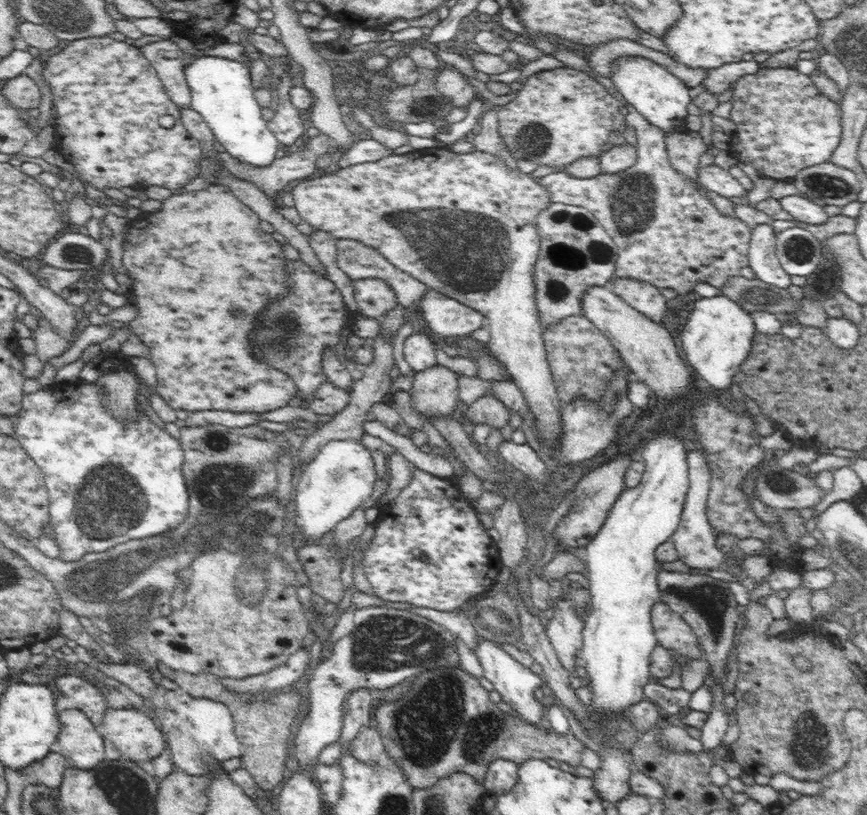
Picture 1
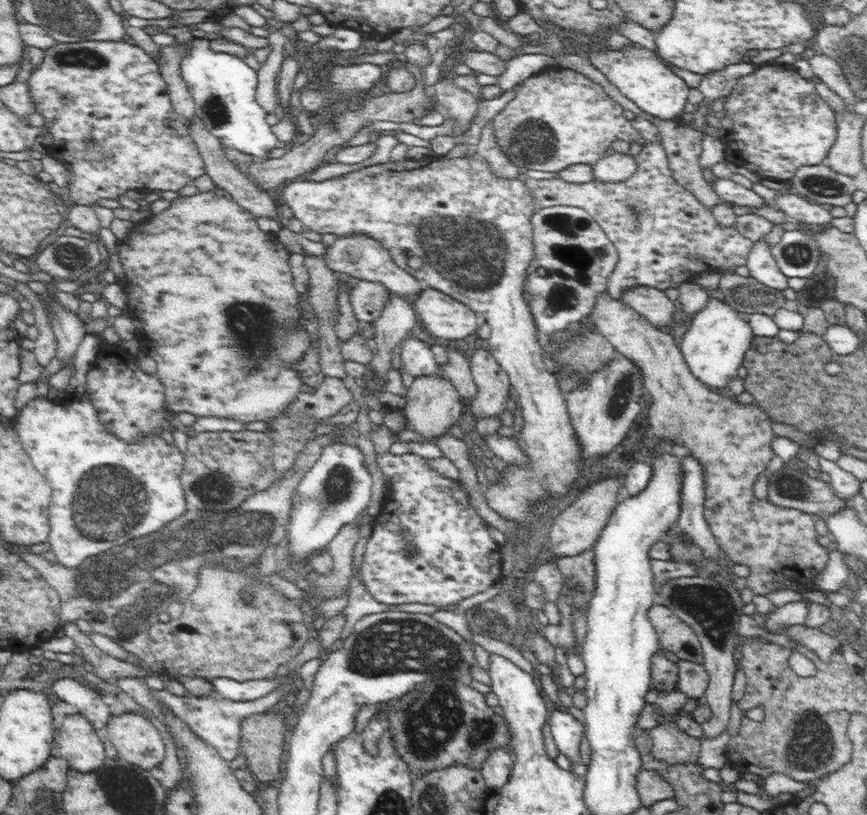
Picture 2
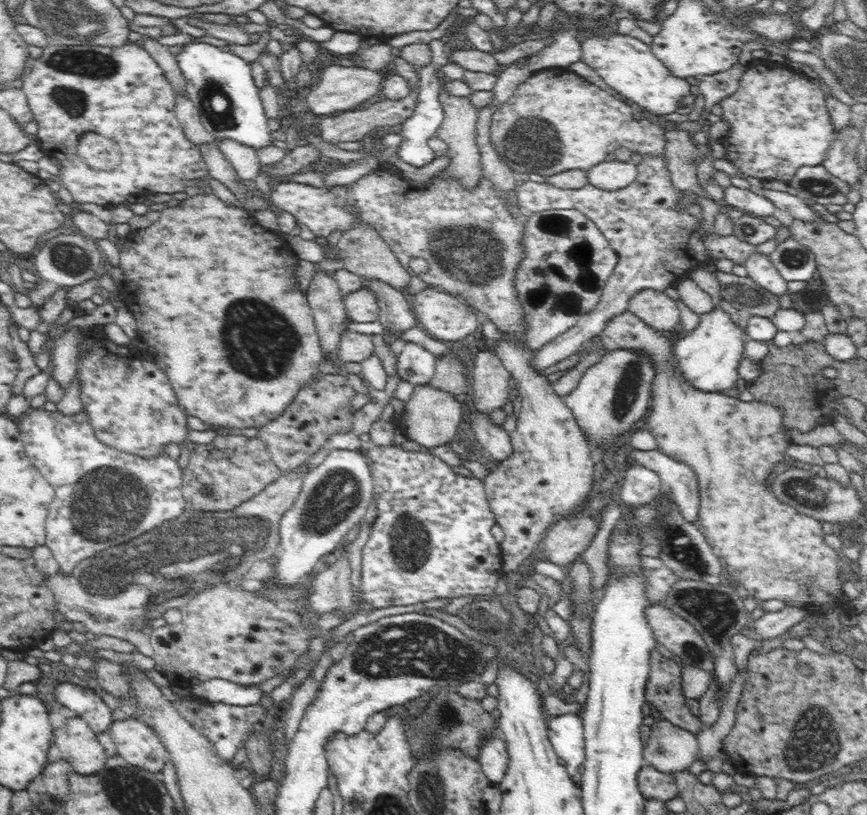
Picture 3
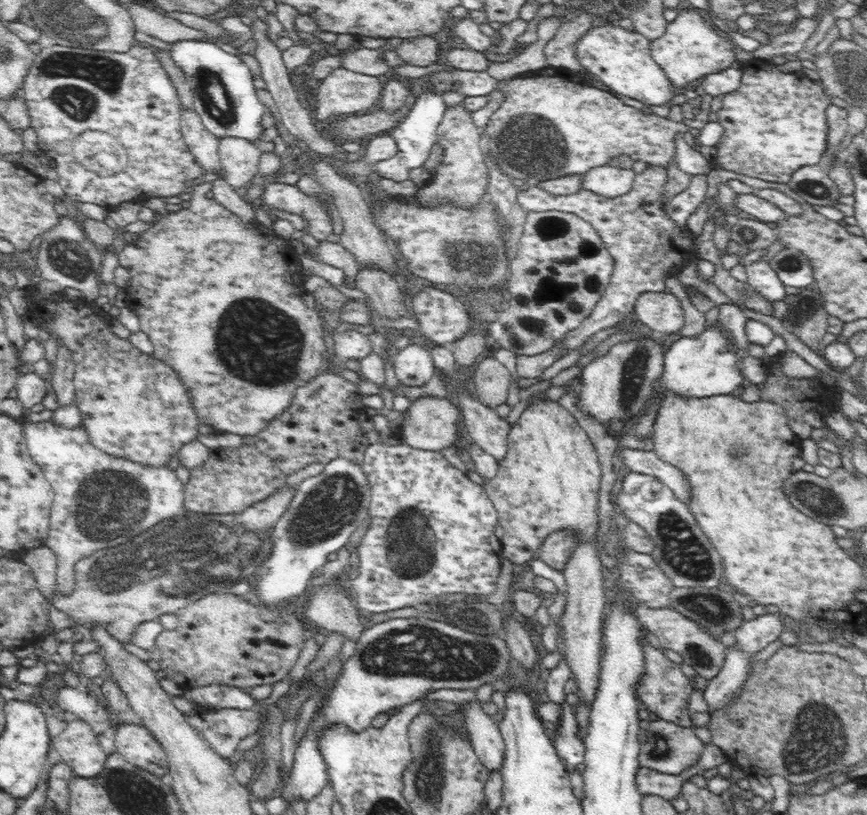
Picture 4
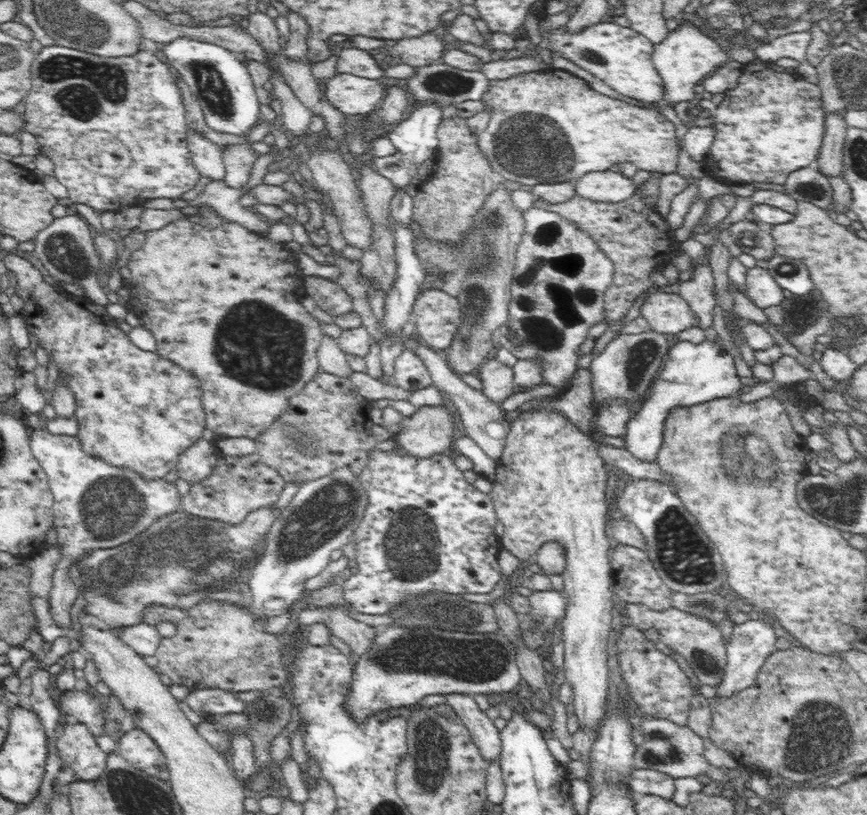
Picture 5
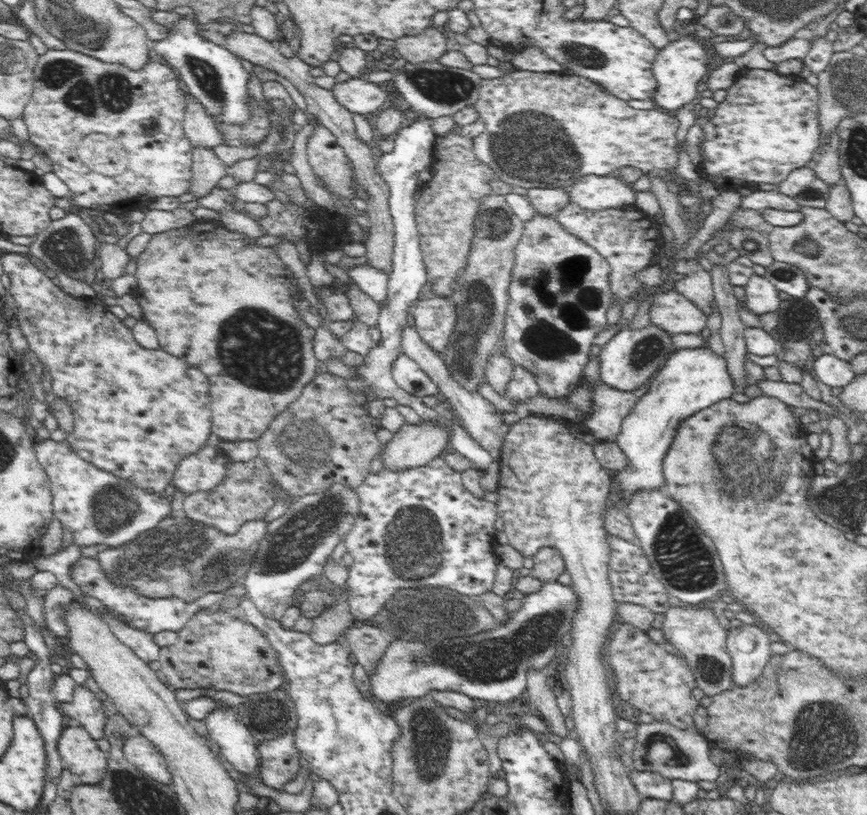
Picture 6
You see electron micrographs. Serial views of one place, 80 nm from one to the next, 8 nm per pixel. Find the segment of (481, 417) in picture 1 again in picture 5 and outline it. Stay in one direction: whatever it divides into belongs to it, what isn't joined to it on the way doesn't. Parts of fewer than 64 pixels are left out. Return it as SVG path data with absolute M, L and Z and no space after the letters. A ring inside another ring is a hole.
M494 357L481 366L477 376L482 381L481 391L495 403L500 404L512 394L513 370L504 366Z

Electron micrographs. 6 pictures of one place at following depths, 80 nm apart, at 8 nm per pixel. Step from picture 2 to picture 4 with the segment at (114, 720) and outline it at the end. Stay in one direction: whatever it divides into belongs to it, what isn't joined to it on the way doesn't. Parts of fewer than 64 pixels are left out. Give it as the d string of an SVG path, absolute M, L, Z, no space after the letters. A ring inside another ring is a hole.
M120 724L113 736L117 752L128 763L160 778L168 773L164 749L144 726Z

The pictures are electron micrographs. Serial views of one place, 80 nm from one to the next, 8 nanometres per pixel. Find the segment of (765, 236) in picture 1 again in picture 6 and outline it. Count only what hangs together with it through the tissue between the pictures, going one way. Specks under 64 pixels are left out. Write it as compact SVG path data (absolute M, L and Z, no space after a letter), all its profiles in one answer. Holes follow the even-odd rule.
M753 274L746 286L746 300L744 303L753 314L764 314L778 310L780 306L779 291L765 278Z

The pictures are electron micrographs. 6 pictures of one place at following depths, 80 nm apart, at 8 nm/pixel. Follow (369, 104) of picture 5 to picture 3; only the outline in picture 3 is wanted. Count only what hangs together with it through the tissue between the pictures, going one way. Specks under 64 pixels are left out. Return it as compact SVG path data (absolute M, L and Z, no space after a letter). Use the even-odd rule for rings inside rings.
M341 65L326 66L321 73L321 81L318 85L311 86L310 92L306 94L306 104L315 114L331 115L339 110L352 111L356 106L365 100L370 100L381 89L382 75L378 71L366 69L364 67L351 67Z

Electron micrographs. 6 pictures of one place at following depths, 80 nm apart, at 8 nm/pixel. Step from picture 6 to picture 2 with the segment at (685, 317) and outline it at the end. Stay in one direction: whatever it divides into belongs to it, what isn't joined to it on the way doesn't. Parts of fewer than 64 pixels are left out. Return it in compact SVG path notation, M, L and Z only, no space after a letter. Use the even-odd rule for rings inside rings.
M644 286L624 290L622 301L660 328L672 326L672 318L679 306L678 303L672 303L664 291Z

